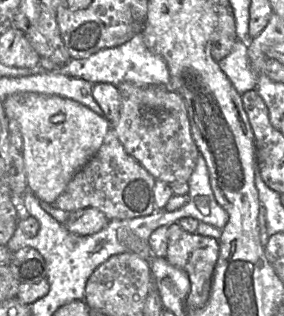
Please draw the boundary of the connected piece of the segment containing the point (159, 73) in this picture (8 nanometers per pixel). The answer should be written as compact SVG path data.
M141 33L119 46L101 49L87 58L71 58L66 64L50 72L85 79L92 84L106 82L117 86L121 82L131 82L138 85L170 87L167 63L160 55L146 47Z

